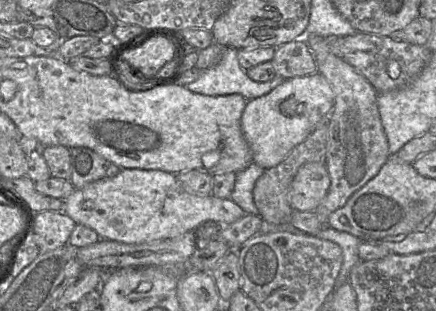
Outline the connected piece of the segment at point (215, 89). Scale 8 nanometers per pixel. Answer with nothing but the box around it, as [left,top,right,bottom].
[184,47,285,101]

